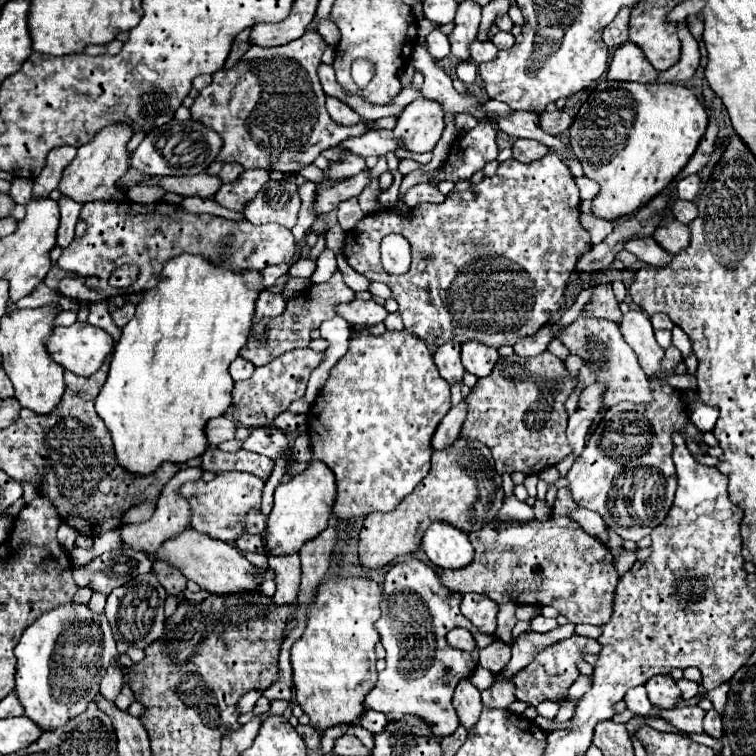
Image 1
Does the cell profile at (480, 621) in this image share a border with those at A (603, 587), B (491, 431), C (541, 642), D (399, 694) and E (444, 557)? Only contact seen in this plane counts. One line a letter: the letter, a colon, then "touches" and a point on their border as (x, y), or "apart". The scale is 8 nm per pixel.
A: touches (484, 595)
B: apart
C: apart
D: touches (469, 620)
E: apart

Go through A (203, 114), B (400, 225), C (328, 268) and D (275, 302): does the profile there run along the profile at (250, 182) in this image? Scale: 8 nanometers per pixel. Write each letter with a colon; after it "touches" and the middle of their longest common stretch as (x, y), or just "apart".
A: touches (257, 168)
B: apart
C: apart
D: apart

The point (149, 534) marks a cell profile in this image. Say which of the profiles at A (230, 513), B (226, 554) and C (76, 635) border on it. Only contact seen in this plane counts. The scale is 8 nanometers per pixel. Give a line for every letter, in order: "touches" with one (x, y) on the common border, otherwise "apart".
A: touches (187, 499)
B: touches (171, 539)
C: apart

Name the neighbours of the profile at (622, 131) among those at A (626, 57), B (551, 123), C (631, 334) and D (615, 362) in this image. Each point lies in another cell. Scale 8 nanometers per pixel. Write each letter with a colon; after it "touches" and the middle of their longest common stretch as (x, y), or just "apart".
A: touches (629, 81)
B: touches (568, 126)
C: apart
D: apart

